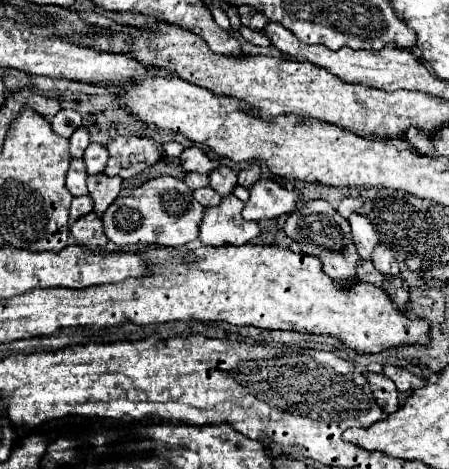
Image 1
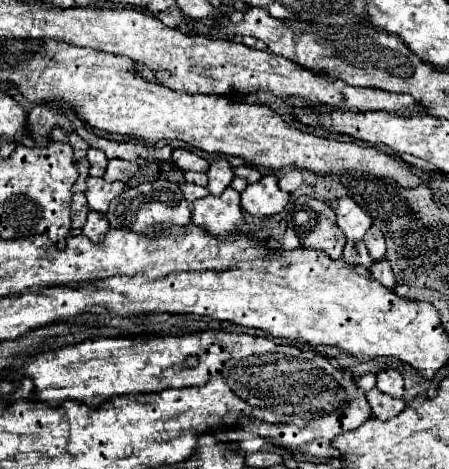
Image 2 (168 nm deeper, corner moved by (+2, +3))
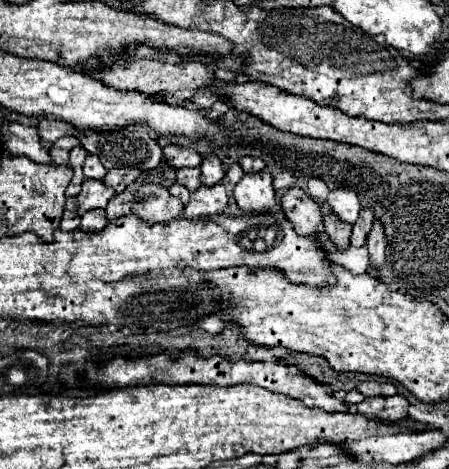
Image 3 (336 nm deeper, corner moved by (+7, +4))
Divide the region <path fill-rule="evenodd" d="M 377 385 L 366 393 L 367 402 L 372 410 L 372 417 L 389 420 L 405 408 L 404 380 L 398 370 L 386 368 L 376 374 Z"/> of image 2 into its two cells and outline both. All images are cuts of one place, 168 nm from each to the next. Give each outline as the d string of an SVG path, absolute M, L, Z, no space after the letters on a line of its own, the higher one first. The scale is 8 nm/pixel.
M386 368L376 374L377 389L393 398L404 397L404 380L398 370Z
M377 387L367 392L366 398L372 410L372 417L384 421L400 414L407 404L403 398L393 398L393 396L384 394L383 391L377 389Z

